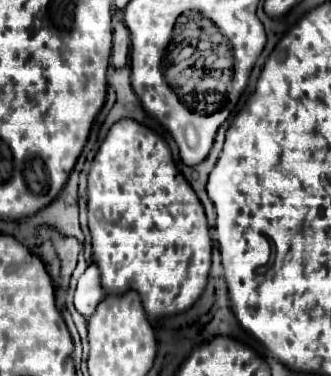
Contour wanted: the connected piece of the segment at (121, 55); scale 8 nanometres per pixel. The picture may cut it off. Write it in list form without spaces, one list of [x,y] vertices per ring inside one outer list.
[[[116,22],[114,26],[114,42],[112,42],[112,56],[110,64],[114,68],[122,68],[128,64],[128,50],[130,50],[130,34],[124,22]]]

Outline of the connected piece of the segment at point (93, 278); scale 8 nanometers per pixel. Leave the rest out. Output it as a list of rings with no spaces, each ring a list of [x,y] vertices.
[[[90,264],[86,272],[78,278],[78,286],[74,292],[74,306],[84,318],[90,318],[102,298],[104,290],[100,286],[100,270],[96,264]]]

